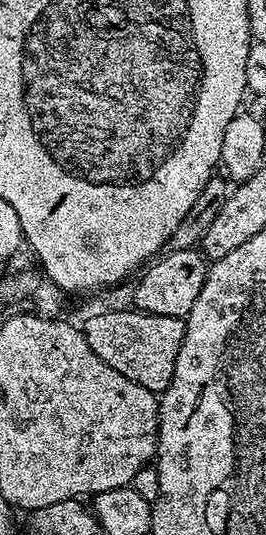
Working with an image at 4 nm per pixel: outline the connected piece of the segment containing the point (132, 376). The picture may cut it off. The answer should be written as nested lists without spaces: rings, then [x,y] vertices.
[[[137,308],[130,310],[102,310],[94,314],[80,329],[88,348],[108,364],[120,376],[148,388],[154,395],[161,395],[176,372],[176,356],[180,356],[180,344],[184,344],[185,321],[176,316],[156,316]]]

